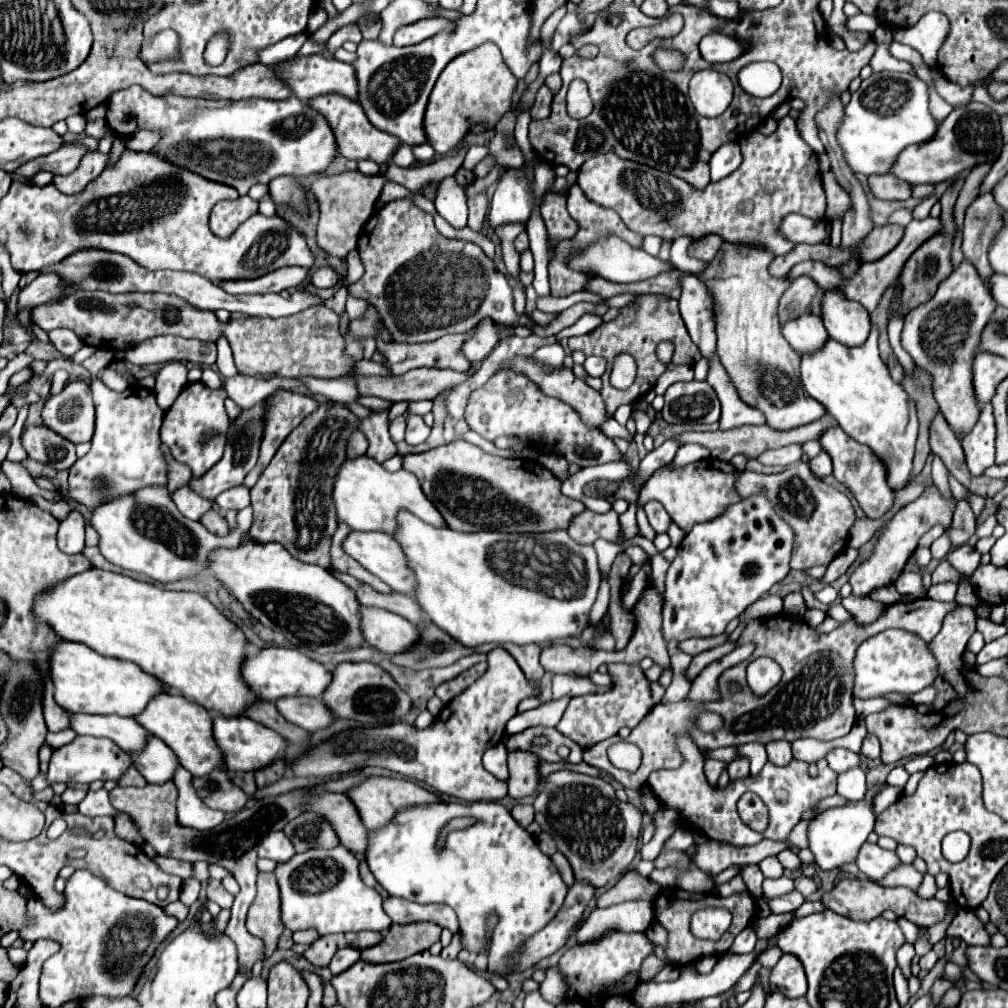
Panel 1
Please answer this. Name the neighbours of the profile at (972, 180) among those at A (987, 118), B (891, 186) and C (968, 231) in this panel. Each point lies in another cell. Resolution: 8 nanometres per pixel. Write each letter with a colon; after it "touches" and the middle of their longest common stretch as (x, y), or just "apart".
A: touches (977, 166)
B: apart
C: touches (966, 208)

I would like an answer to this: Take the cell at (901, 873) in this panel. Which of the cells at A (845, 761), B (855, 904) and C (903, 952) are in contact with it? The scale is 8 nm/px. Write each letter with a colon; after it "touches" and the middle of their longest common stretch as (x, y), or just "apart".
A: apart
B: touches (897, 886)
C: apart

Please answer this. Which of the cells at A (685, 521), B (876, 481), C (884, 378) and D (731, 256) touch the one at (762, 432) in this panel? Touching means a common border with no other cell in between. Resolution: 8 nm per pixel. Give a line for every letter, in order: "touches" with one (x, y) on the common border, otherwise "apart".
A: touches (719, 459)
B: touches (825, 430)
C: touches (832, 417)
D: touches (793, 428)

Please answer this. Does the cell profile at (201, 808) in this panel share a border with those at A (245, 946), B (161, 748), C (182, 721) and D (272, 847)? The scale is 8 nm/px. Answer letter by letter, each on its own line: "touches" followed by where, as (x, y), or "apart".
A: touches (181, 821)
B: touches (176, 772)
C: touches (187, 770)
D: apart

